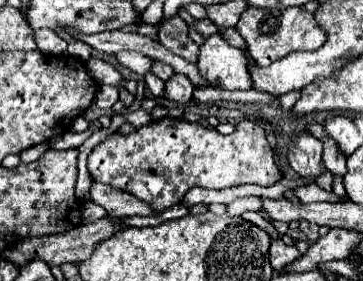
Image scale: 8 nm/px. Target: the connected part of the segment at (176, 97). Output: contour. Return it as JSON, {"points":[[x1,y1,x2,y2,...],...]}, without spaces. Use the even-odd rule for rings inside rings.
{"points":[[174,74,174,78,166,80,166,88,164,88,164,98,176,104,186,104,192,98,192,90,194,86,190,84,188,78,184,78,182,74]]}

